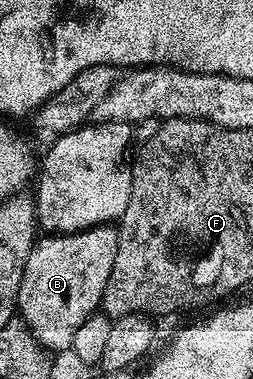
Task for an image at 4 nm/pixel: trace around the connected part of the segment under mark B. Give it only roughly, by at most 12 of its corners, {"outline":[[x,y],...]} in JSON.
{"outline":[[118,230],[32,244],[16,305],[67,352],[103,304]]}

